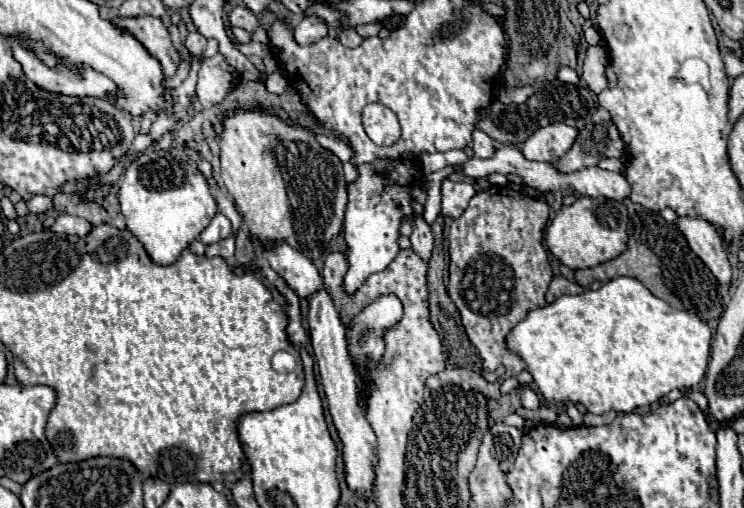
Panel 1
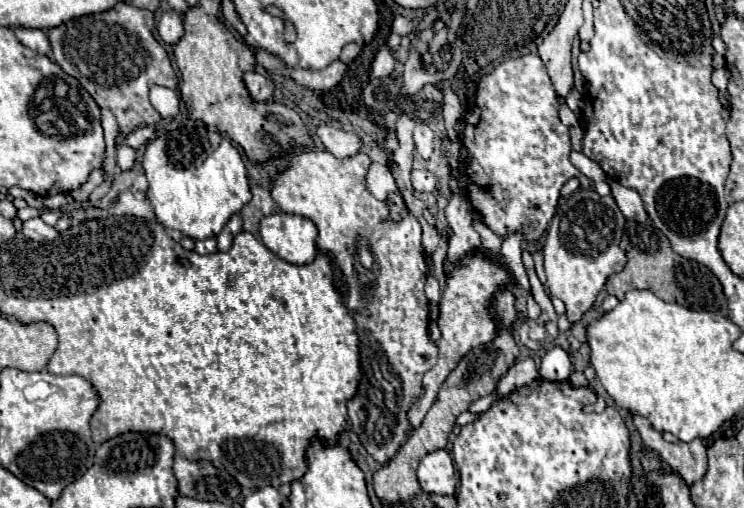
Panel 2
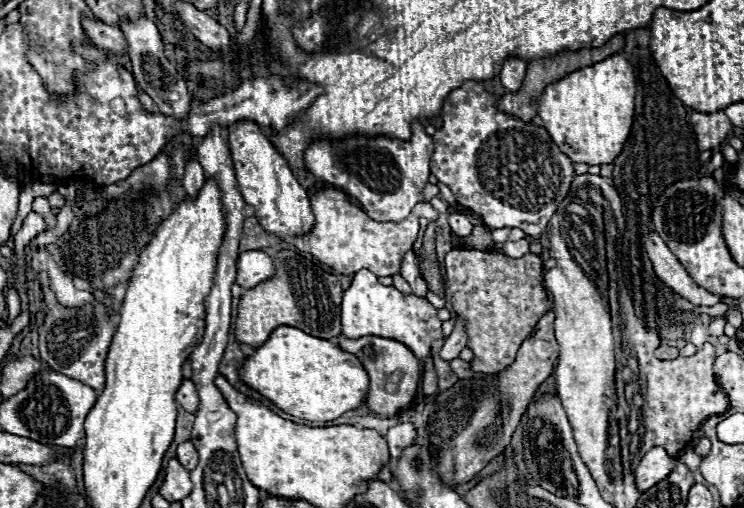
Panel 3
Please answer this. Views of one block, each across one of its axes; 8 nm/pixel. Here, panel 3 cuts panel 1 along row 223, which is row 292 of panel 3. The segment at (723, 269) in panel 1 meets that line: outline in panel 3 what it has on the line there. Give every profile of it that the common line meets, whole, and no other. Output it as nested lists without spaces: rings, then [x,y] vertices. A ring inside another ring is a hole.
[[[644,232],[640,236],[644,250],[648,252],[656,274],[660,276],[660,280],[664,280],[664,284],[668,284],[676,294],[688,298],[692,304],[696,306],[714,306],[720,302],[720,296],[710,294],[702,288],[698,288],[686,268],[678,262],[678,258],[670,252],[670,248],[664,244],[664,240],[656,234],[656,232]]]

